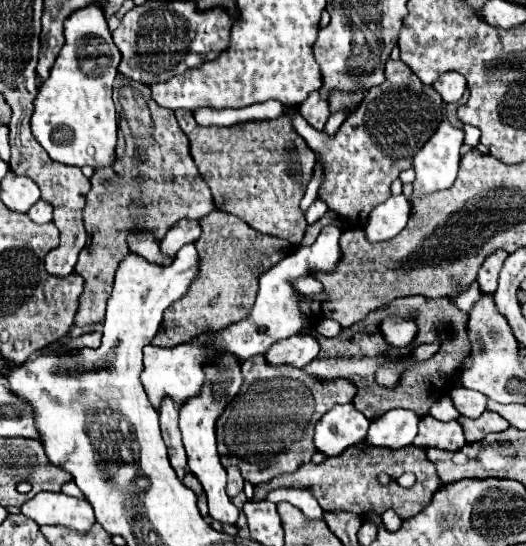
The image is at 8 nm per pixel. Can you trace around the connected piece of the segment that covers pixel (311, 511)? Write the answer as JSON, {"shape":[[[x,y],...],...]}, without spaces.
{"shape":[[[277,488],[271,490],[271,494],[267,494],[269,502],[289,502],[293,506],[297,506],[301,512],[305,512],[305,516],[309,518],[321,518],[323,510],[317,504],[317,500],[313,498],[313,494],[309,494],[309,490],[299,490],[299,488]]]}

